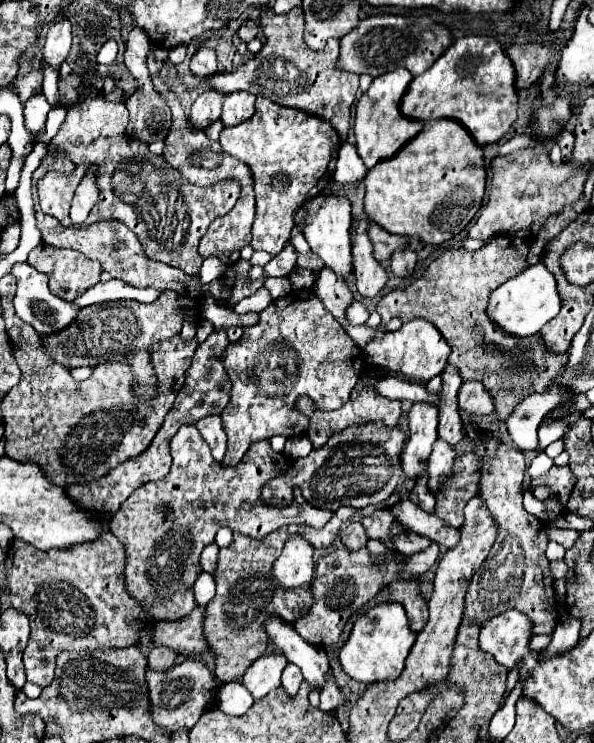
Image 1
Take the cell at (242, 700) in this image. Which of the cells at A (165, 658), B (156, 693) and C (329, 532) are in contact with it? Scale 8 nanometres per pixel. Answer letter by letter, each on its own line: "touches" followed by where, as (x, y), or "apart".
A: apart
B: touches (215, 697)
C: touches (231, 681)

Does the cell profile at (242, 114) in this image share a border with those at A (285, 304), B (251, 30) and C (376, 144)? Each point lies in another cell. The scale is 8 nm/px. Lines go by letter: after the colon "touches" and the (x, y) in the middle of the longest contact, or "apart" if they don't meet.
A: apart
B: apart
C: apart

